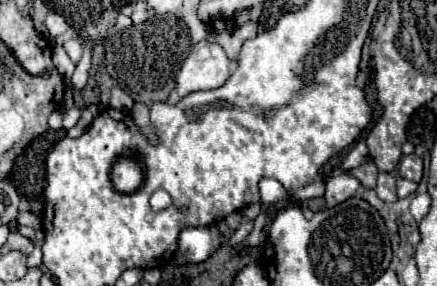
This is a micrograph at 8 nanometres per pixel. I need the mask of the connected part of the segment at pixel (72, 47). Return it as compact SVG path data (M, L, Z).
M68 39L68 41L64 43L64 49L66 49L68 57L70 57L74 63L80 61L80 57L82 57L82 43L80 43L78 39Z

